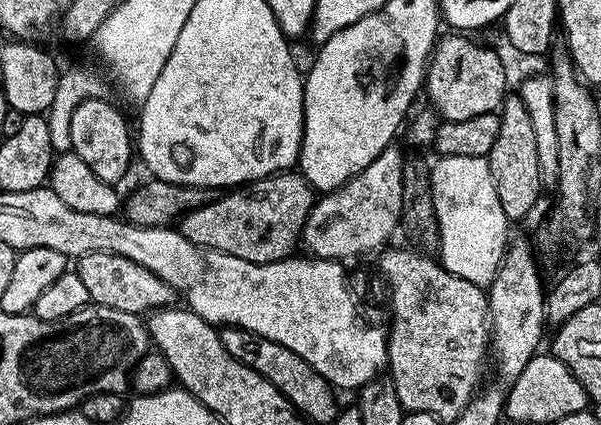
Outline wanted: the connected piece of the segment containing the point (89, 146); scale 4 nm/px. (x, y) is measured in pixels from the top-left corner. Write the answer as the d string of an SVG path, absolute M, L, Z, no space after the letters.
M102 96L88 97L77 107L77 111L73 111L73 120L69 123L69 131L71 132L70 152L76 153L92 169L93 175L97 175L97 179L118 186L119 180L131 169L131 129L127 126L122 111L117 106L110 105L109 102L103 100Z

